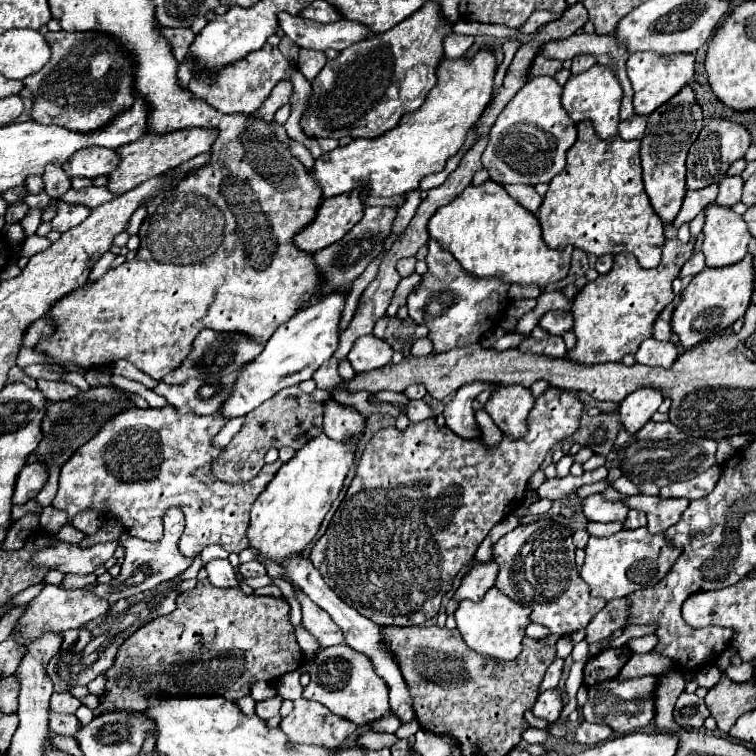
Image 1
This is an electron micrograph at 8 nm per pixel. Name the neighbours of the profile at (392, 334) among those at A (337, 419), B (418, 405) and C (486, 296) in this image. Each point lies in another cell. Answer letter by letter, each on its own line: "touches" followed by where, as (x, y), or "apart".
A: apart
B: apart
C: touches (412, 319)

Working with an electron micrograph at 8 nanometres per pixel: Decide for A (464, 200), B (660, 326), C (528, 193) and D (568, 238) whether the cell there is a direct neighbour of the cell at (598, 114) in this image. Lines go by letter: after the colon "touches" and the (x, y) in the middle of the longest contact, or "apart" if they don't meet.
A: apart
B: apart
C: apart
D: touches (596, 132)

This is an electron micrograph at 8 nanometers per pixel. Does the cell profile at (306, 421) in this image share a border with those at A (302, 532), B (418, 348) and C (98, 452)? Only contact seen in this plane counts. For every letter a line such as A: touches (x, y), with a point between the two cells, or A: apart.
A: touches (309, 439)
B: apart
C: touches (231, 482)

